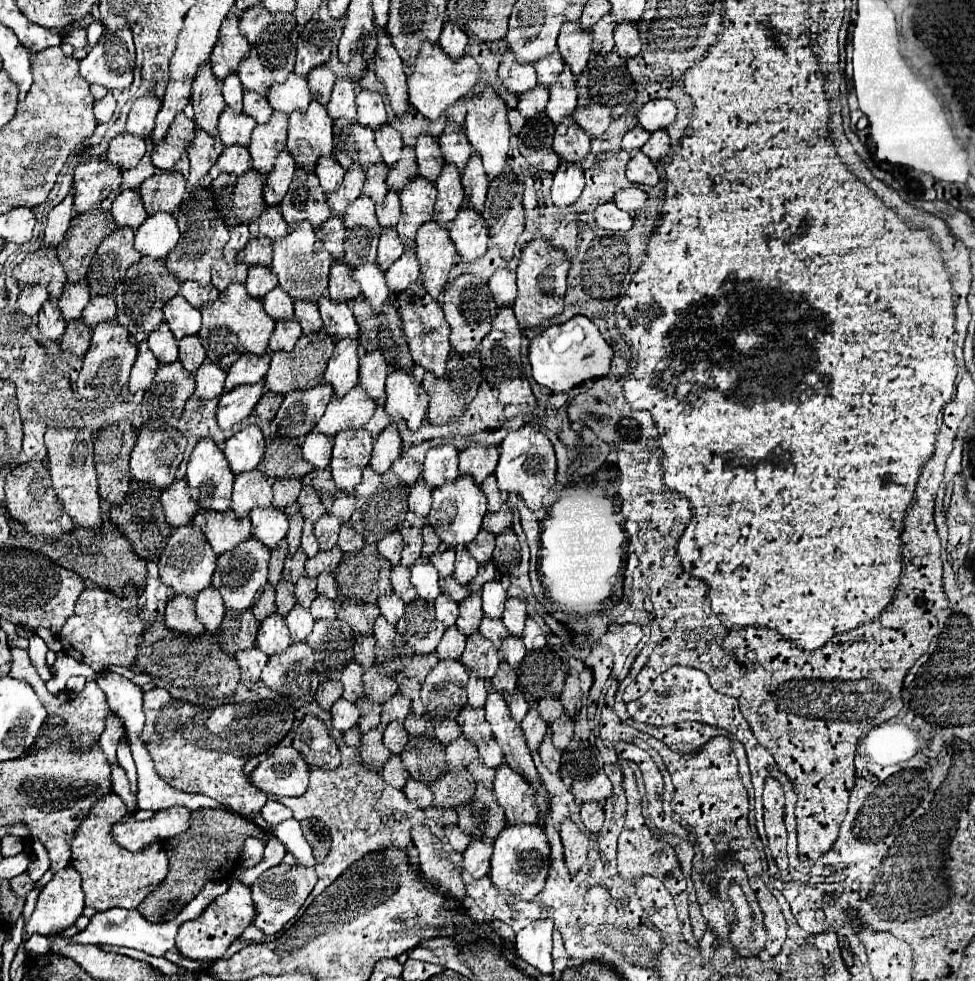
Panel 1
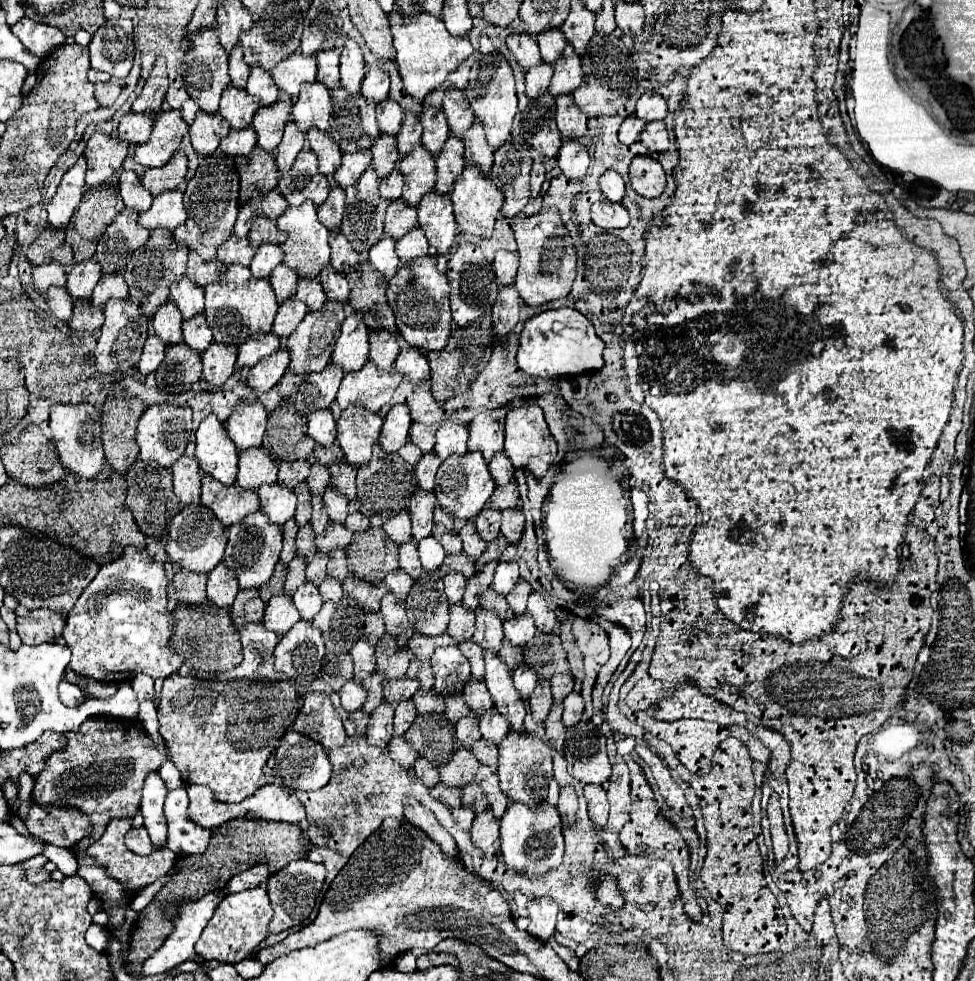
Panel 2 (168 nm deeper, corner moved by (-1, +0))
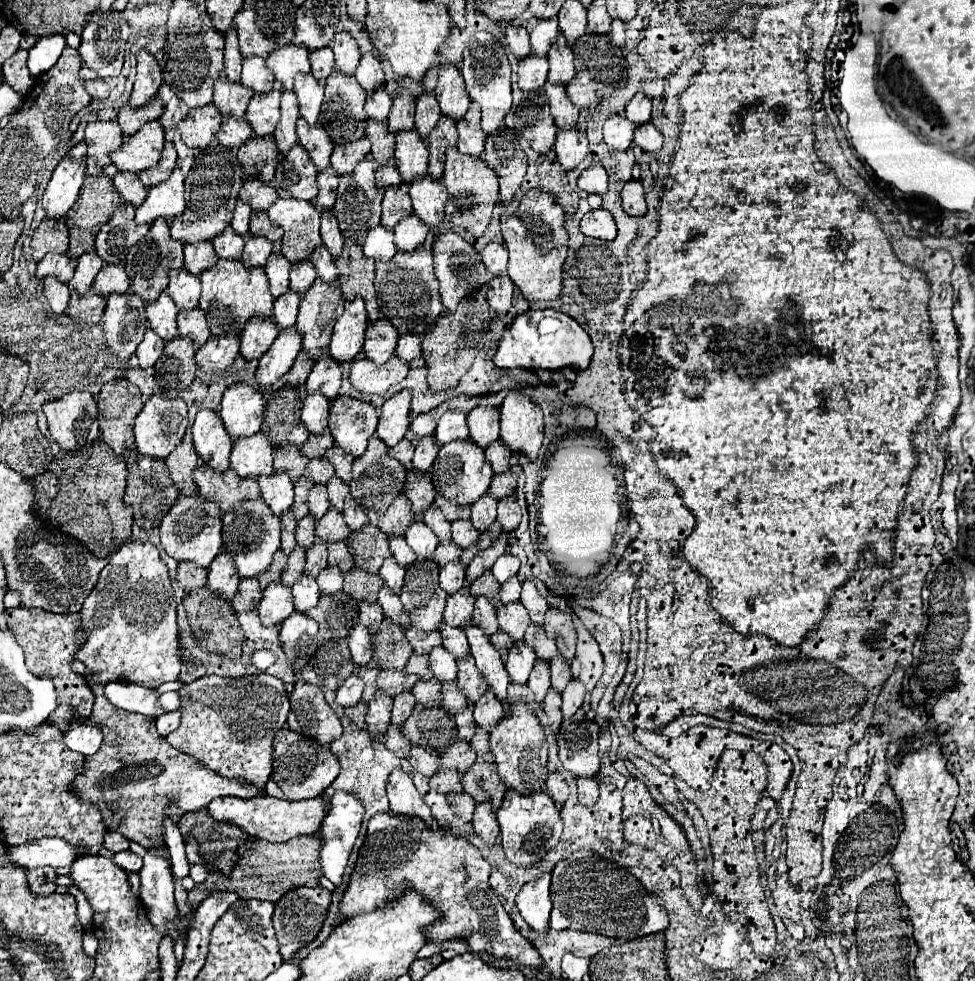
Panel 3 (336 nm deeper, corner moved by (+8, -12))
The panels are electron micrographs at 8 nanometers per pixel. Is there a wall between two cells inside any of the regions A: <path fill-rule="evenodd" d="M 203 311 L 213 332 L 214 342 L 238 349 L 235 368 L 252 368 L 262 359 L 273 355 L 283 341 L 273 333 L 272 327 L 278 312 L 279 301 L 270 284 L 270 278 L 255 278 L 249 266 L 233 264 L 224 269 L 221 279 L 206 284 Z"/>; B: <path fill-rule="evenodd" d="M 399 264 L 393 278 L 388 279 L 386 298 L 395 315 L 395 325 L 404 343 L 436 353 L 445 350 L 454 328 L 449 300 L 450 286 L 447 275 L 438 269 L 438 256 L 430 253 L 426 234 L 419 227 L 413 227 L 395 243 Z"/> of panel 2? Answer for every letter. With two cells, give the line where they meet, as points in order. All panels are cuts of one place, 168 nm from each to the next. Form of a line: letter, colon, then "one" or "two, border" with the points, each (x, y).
A: two, border (271, 331), (267, 333), (254, 333), (237, 348)
B: two, border (429, 254), (415, 258), (408, 264), (401, 264)

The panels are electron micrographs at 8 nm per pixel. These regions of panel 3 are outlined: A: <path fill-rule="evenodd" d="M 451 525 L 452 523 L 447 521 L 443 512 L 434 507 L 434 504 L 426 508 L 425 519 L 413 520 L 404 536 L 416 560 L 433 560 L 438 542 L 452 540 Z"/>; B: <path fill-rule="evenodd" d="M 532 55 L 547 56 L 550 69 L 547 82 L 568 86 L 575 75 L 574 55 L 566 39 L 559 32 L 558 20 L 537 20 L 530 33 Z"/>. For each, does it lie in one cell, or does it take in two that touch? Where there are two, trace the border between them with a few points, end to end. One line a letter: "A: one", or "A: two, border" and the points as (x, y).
A: two, border (421, 520), (436, 536), (438, 541)
B: two, border (559, 33), (549, 47), (547, 55)

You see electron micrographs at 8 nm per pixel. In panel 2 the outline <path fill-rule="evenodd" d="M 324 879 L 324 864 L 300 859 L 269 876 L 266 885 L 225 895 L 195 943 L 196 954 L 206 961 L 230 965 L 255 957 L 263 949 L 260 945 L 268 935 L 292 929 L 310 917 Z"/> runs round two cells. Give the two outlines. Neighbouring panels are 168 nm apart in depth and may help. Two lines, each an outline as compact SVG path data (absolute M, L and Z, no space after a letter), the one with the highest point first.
M308 859L292 861L286 868L282 868L275 875L269 876L266 886L275 912L274 918L271 919L269 924L271 934L279 934L287 929L292 929L300 923L304 923L310 917L310 913L312 913L316 900L322 891L324 879L326 879L324 864L315 863Z
M266 885L227 894L195 943L195 952L206 961L230 965L253 958L263 949L262 941L271 934L269 924L274 915Z

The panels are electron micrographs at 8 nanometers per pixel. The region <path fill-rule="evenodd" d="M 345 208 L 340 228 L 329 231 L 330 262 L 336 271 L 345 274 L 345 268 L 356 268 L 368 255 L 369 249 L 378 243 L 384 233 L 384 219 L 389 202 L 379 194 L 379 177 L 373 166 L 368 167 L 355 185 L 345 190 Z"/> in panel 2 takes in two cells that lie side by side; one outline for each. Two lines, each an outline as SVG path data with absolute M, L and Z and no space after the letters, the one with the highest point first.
M373 166L368 167L355 185L345 190L345 208L340 229L358 253L368 255L369 249L378 243L384 233L384 219L389 202L379 194L379 177Z
M339 228L329 231L329 245L331 247L330 262L336 271L345 274L345 268L356 268L365 256L354 250L346 236Z

